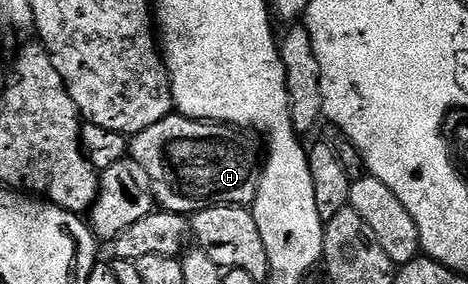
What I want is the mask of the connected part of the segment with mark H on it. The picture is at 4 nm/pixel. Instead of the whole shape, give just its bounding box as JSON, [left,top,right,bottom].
[129,113,261,217]

